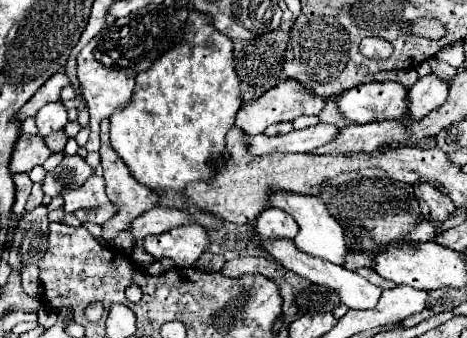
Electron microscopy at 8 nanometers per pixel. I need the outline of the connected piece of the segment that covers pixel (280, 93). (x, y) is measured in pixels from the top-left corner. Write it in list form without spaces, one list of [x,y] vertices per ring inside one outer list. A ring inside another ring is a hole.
[[[287,79],[287,81],[277,83],[273,89],[265,91],[261,97],[243,103],[241,109],[237,111],[235,127],[241,127],[241,131],[245,135],[259,135],[259,133],[263,133],[273,123],[293,121],[295,117],[301,117],[301,115],[319,115],[323,107],[325,107],[323,99],[315,97],[315,93],[305,89],[301,83],[297,83],[293,79]]]

